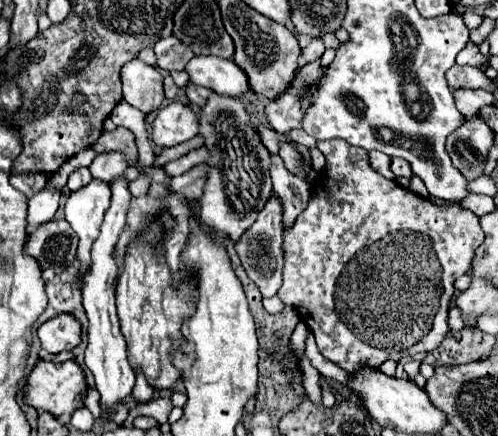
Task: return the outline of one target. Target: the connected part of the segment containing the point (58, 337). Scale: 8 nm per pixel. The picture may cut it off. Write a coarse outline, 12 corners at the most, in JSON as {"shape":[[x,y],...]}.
{"shape":[[70,314],[46,320],[38,330],[48,354],[80,344],[80,324]]}

